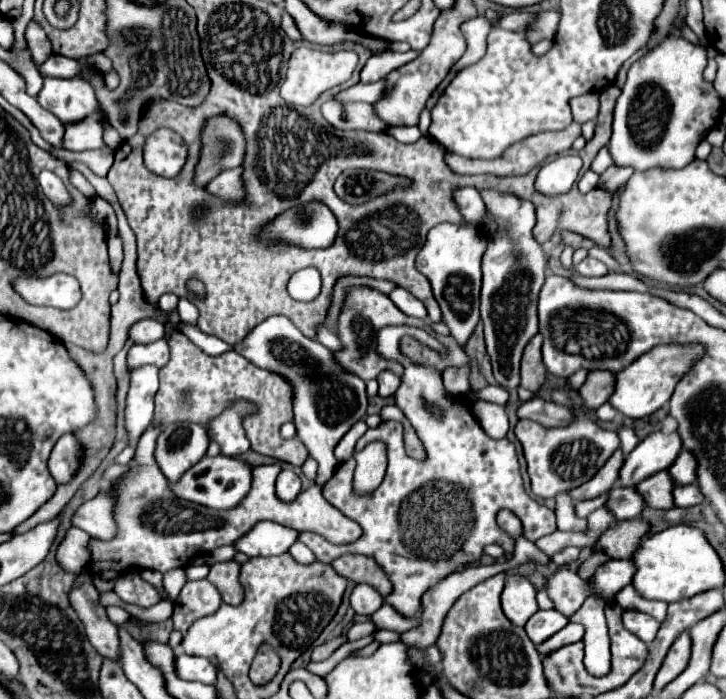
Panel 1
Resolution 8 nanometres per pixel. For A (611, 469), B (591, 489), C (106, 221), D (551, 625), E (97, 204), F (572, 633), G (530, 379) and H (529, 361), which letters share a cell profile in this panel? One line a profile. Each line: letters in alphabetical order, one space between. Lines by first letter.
A B
C E
D
F
G H

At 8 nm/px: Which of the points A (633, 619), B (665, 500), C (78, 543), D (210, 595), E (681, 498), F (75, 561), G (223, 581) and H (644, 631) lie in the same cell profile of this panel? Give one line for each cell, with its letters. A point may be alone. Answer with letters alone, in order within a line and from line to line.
A H
B
C F
D
E
G

